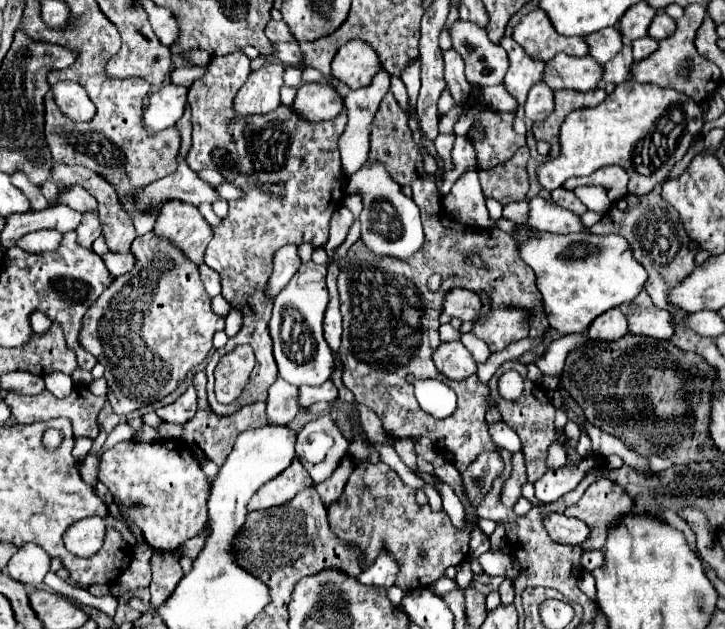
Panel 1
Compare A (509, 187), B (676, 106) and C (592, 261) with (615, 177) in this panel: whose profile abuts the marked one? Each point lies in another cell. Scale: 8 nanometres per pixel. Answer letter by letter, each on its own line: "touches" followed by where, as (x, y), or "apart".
A: apart
B: touches (601, 168)
C: apart

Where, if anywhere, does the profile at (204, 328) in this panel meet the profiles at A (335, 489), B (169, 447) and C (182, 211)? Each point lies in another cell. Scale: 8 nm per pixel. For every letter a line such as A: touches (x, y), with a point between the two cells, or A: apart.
A: apart
B: apart
C: touches (177, 247)

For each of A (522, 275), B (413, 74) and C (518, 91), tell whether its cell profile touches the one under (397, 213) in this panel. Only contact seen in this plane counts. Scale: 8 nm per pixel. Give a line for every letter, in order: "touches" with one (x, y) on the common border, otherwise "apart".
A: touches (398, 257)
B: apart
C: apart

